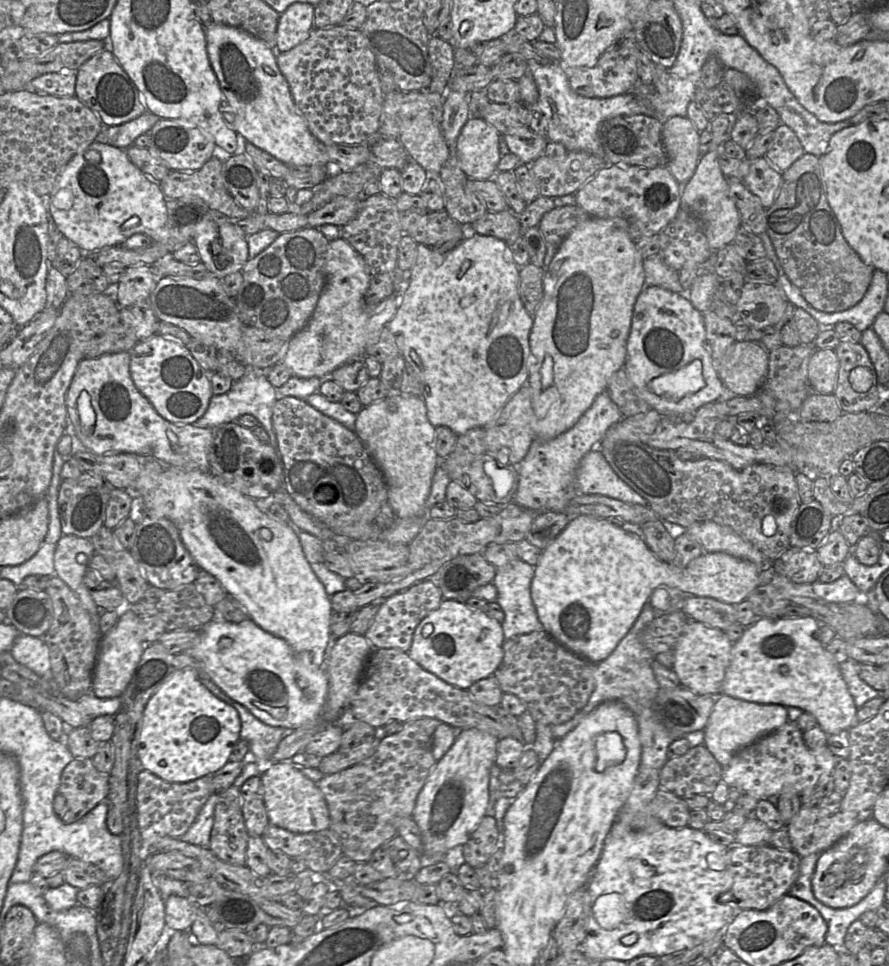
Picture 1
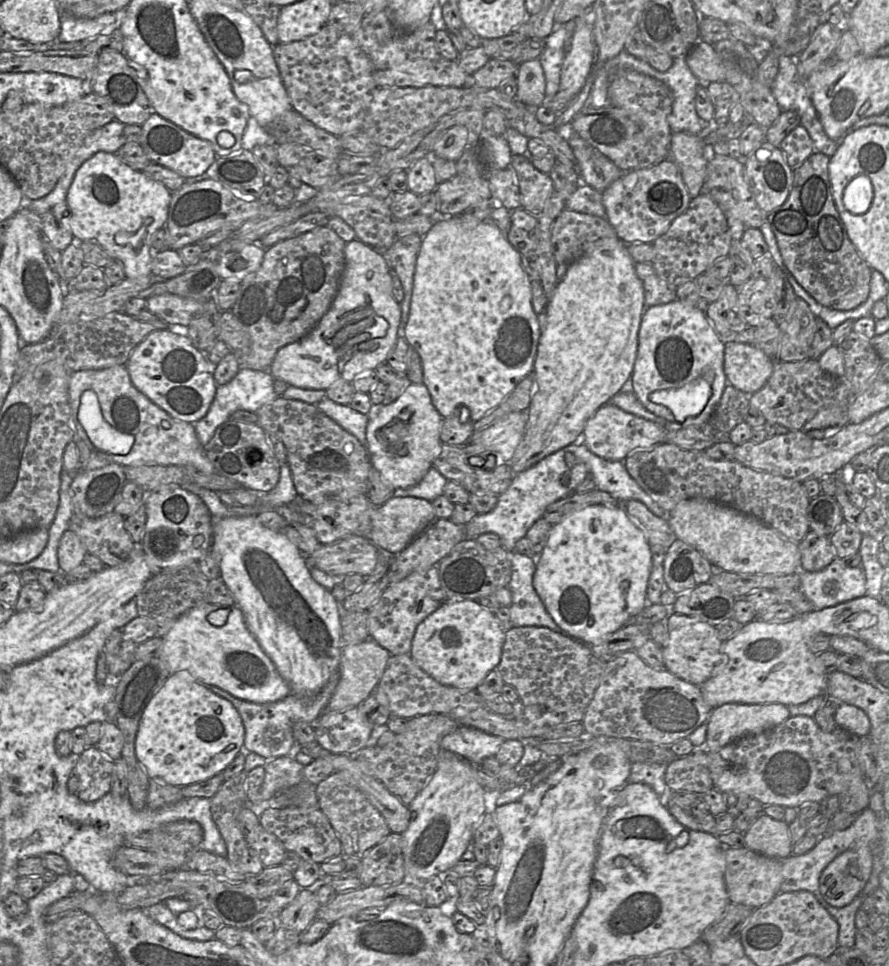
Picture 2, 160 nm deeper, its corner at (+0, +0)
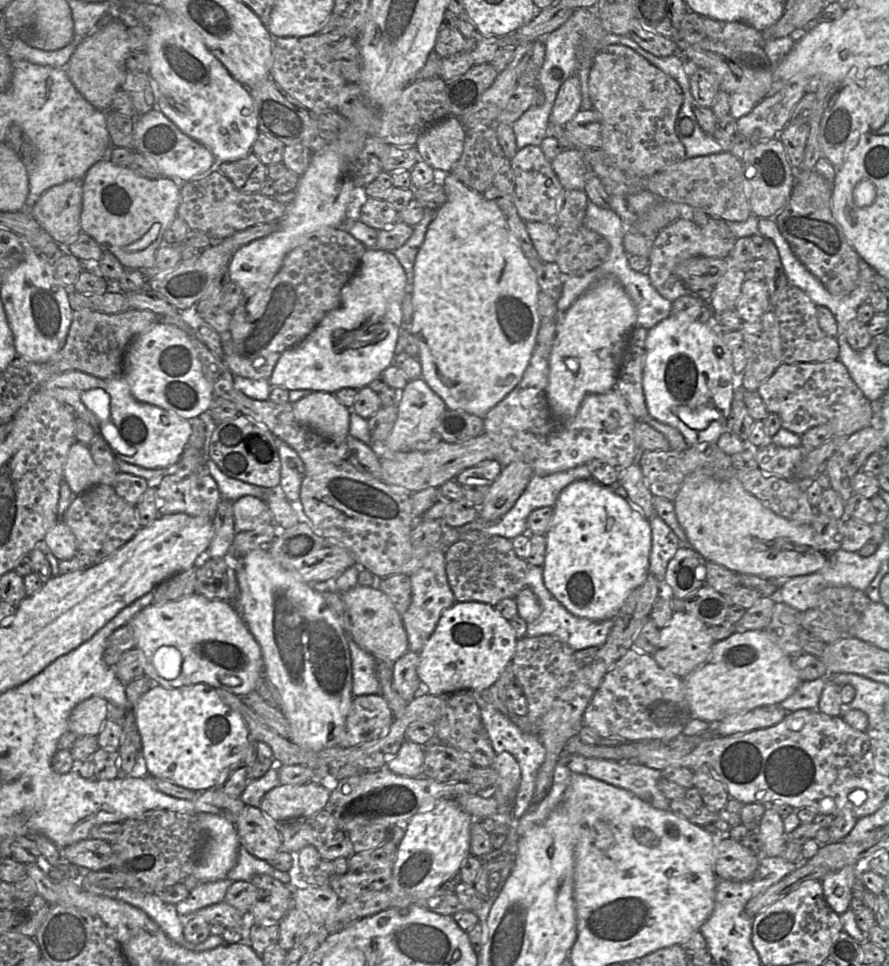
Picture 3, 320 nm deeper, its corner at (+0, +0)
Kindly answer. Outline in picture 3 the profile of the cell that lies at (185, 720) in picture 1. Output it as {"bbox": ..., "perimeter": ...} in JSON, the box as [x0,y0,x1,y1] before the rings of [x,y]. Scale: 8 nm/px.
{"bbox":[134,683,252,791],"perimeter":[[[203,683],[178,688],[155,684],[139,699],[134,717],[148,775],[192,791],[206,791],[215,786],[231,765],[244,758],[252,739],[241,715],[225,705],[213,687]]]}

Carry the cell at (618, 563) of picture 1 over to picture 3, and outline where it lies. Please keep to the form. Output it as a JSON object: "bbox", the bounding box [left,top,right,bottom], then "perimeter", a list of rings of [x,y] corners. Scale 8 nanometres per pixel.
{"bbox":[544,477,652,620],"perimeter":[[[593,477],[569,484],[561,491],[553,507],[554,514],[545,535],[544,585],[571,614],[591,620],[614,620],[629,594],[650,573],[652,529],[649,519],[630,501]]]}

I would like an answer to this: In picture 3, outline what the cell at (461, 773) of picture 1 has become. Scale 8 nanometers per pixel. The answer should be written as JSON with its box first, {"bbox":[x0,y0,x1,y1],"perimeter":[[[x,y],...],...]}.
{"bbox":[389,799,475,898],"perimeter":[[[455,799],[440,800],[428,812],[414,815],[398,844],[389,890],[414,898],[431,896],[451,876],[460,871],[470,853],[470,826],[475,820]]]}

